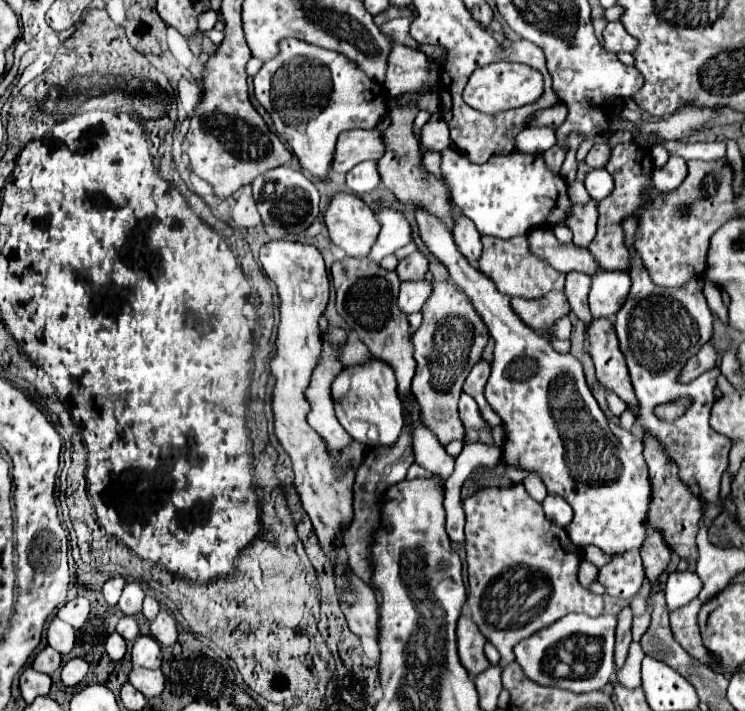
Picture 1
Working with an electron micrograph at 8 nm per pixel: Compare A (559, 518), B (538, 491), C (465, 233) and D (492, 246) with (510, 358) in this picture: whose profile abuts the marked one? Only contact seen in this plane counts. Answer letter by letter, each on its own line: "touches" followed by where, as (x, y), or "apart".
A: touches (567, 502)
B: touches (542, 479)
C: touches (459, 251)
D: touches (492, 281)

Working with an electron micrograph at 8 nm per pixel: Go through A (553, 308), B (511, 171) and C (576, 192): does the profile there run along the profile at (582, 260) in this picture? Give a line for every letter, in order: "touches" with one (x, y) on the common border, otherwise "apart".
A: apart
B: touches (538, 228)
C: apart

